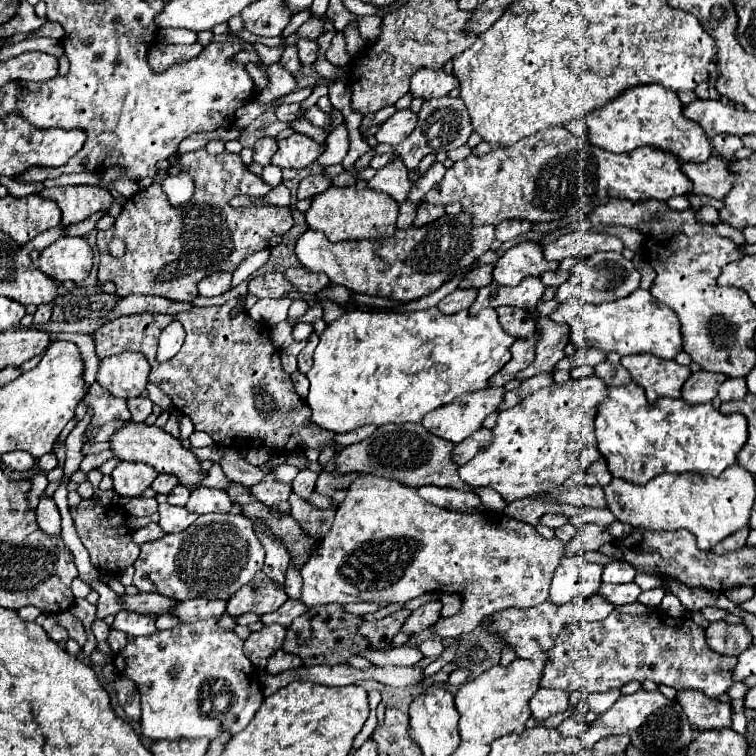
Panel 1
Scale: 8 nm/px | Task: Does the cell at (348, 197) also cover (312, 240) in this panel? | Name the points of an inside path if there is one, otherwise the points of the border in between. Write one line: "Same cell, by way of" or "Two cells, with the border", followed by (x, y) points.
Two cells, with the border (308, 229), (321, 231), (331, 242), (337, 243), (349, 240), (384, 239), (384, 237), (393, 236), (395, 230), (398, 227)

